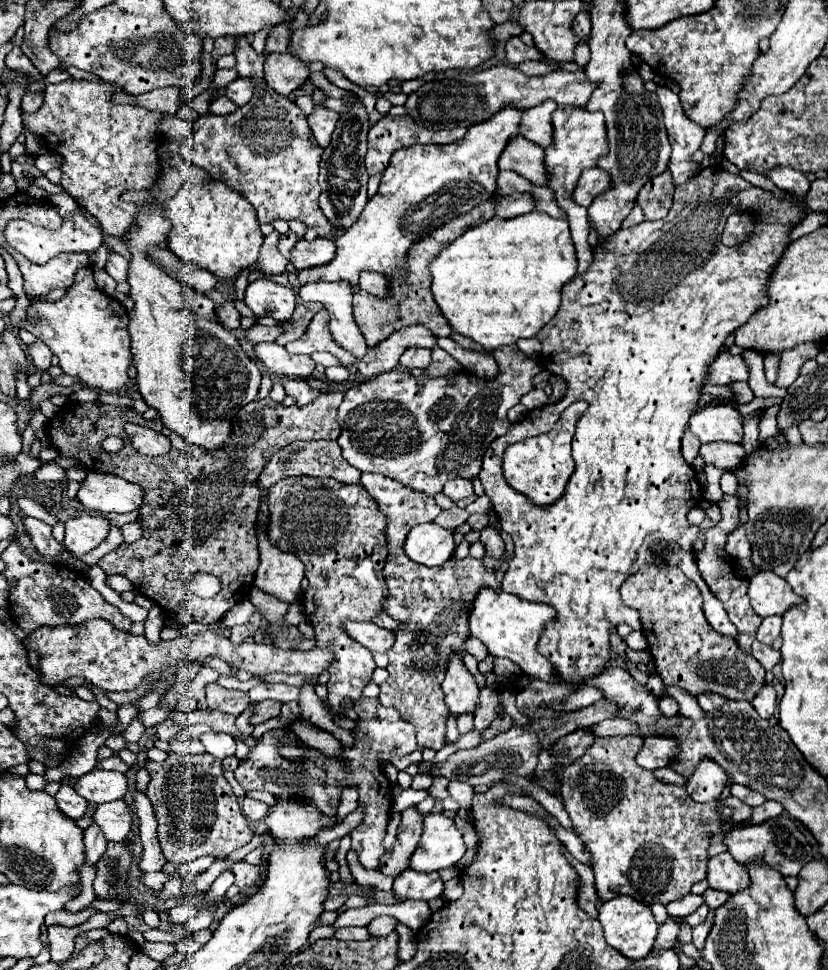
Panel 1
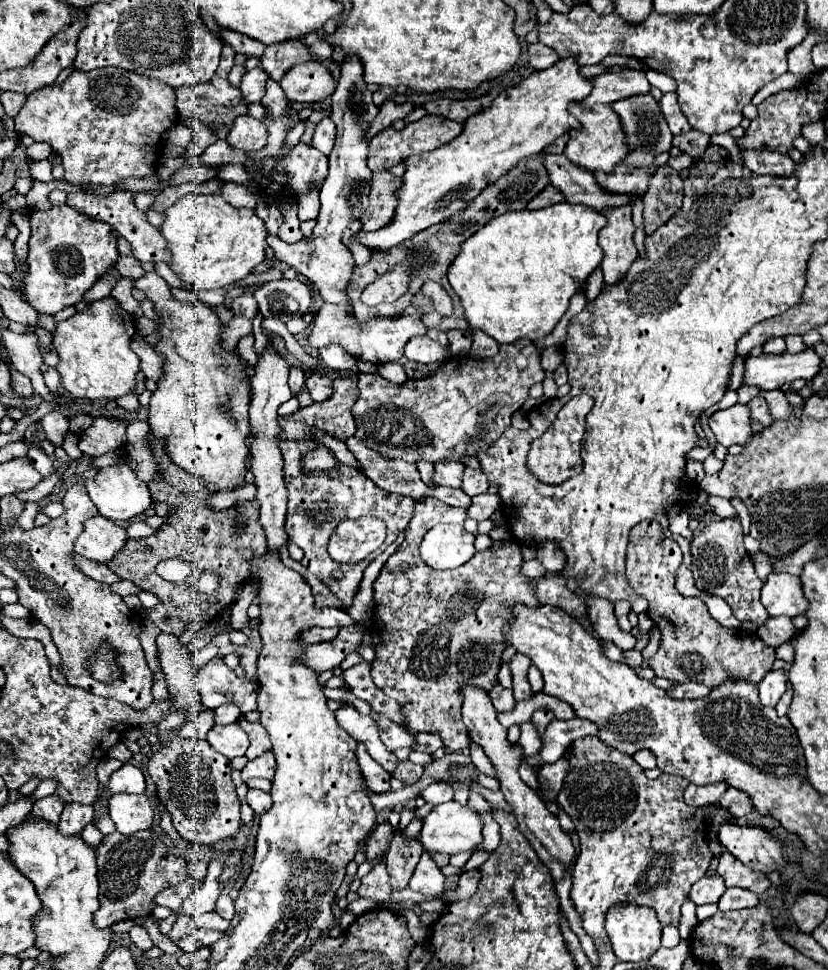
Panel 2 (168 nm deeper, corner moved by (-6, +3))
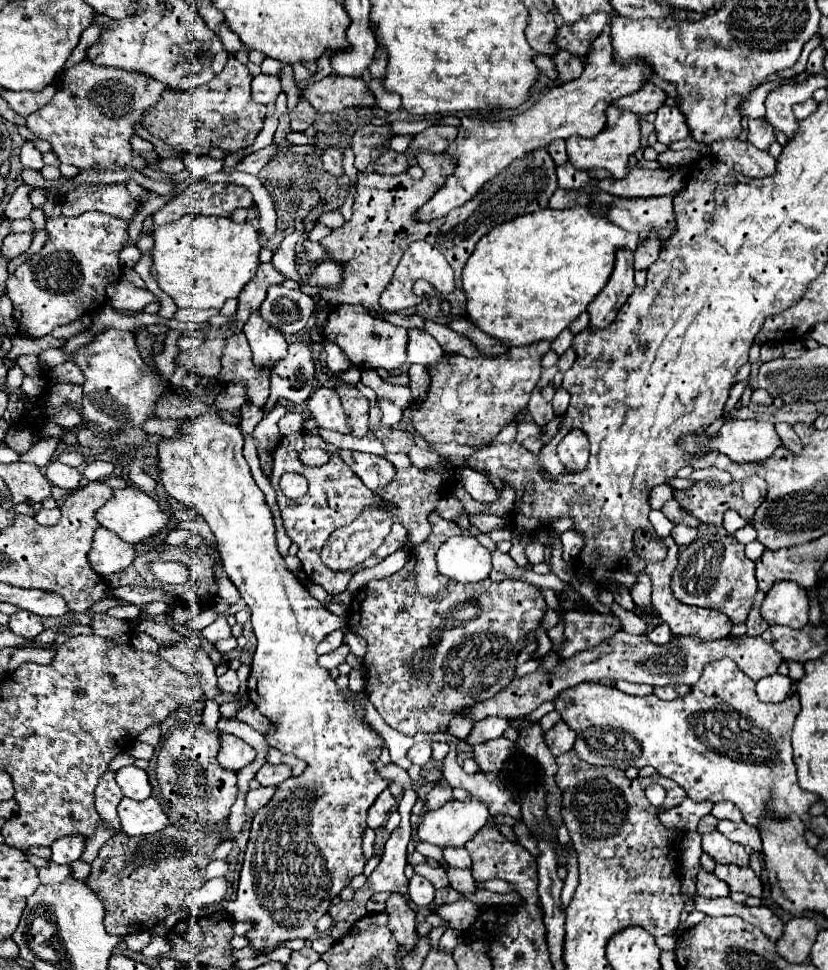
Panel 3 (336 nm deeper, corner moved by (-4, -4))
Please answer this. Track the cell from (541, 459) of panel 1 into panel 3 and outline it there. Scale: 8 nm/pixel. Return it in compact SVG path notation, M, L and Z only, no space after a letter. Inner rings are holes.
M572 428L558 444L556 454L560 458L560 462L564 464L564 468L568 468L570 472L578 472L584 470L588 464L588 444L586 444L586 436L582 430Z

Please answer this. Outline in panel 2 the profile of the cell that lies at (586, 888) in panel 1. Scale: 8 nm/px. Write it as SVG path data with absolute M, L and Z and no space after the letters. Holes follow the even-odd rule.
M464 687L462 689L462 695L464 695L464 703L462 703L462 719L468 727L468 733L470 733L470 739L474 743L478 743L484 753L488 755L490 763L494 765L496 769L496 779L500 783L500 791L504 793L504 799L512 805L512 811L514 811L514 817L518 819L518 825L522 829L522 833L526 835L526 839L532 843L534 851L538 853L538 857L542 859L542 863L550 869L552 877L556 881L562 879L564 875L564 869L570 869L572 865L572 859L574 859L574 845L570 841L570 837L562 831L558 819L546 809L544 801L538 797L538 793L534 789L530 789L518 775L518 767L520 767L520 761L524 759L524 751L520 745L516 743L510 743L506 739L506 727L502 727L496 719L496 709L490 701L490 697L482 691L482 689L476 689L476 687Z

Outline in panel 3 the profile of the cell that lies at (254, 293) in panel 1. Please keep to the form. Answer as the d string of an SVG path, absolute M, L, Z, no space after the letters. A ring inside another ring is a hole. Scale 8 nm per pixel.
M270 286L268 296L260 306L260 316L282 334L298 334L314 312L314 300L286 286Z

